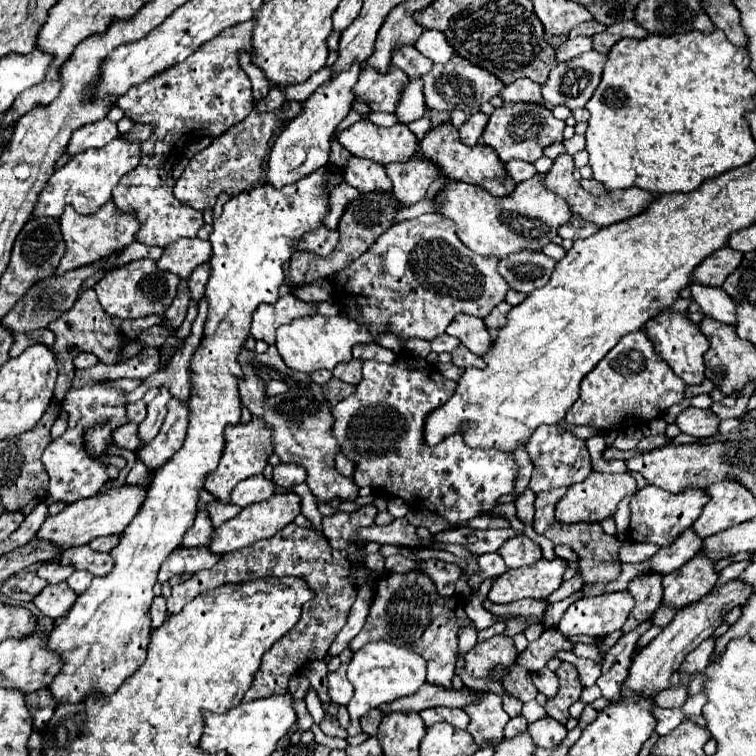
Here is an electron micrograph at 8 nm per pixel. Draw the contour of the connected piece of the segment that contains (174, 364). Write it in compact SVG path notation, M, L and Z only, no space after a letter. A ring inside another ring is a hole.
M188 335L186 345L182 351L176 351L174 357L168 361L168 365L150 375L144 382L134 391L126 393L125 398L129 403L140 400L145 393L151 388L166 387L174 397L186 401L190 399L192 393L192 357L196 353L200 345L200 339L196 339L194 335Z

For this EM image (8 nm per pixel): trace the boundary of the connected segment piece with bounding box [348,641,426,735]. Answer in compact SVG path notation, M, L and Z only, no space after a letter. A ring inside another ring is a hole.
M372 641L354 653L352 661L348 663L348 681L354 687L354 697L348 703L350 713L348 735L358 735L358 719L362 715L366 715L370 709L392 703L400 697L408 697L426 683L426 661L418 653L396 647L394 643Z

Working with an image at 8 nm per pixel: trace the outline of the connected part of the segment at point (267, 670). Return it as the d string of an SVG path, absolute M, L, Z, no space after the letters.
M288 523L274 537L254 543L250 545L250 549L238 549L238 553L226 553L226 557L222 557L212 569L200 571L192 575L186 583L176 585L172 589L172 595L166 599L168 613L182 611L182 607L188 601L192 601L196 595L216 589L218 585L224 585L224 581L242 583L242 581L252 581L268 575L304 577L308 581L308 585L316 591L316 599L308 601L302 607L300 621L280 641L276 641L270 647L270 651L264 653L256 679L242 699L242 701L252 701L258 697L270 697L274 693L282 693L282 689L288 689L288 681L294 671L302 669L310 661L324 659L334 637L344 627L348 611L356 599L356 589L350 583L348 573L350 573L350 561L346 553L332 549L324 539L324 535L314 531L312 527L298 527L296 523Z

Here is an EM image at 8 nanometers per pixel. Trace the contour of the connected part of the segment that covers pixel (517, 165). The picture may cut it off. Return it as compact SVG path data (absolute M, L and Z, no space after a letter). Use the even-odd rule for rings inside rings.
M508 161L504 163L504 169L508 171L508 175L520 183L520 181L526 181L530 177L536 175L536 169L532 167L532 163L524 163L524 161Z

